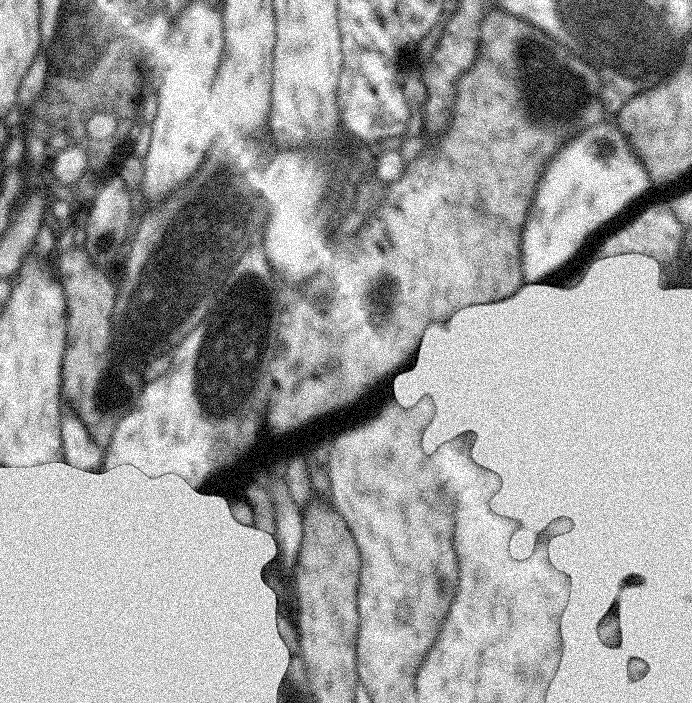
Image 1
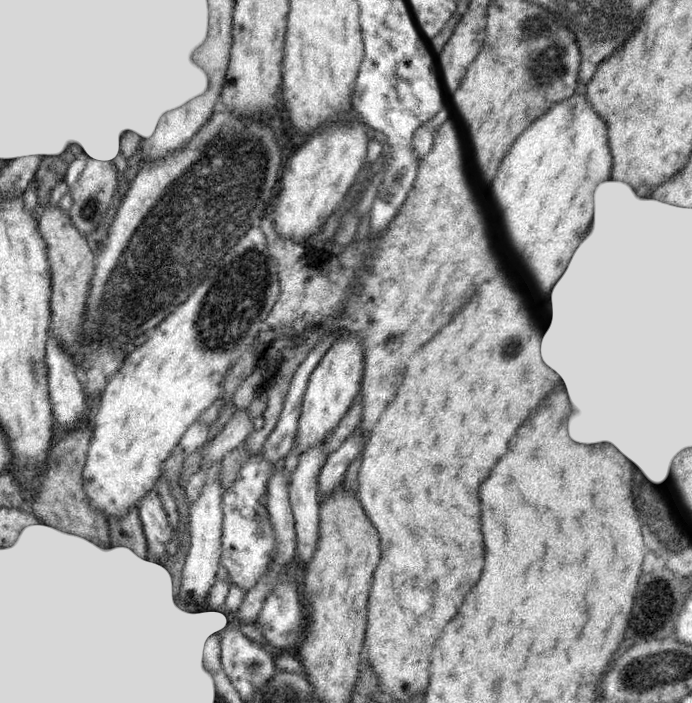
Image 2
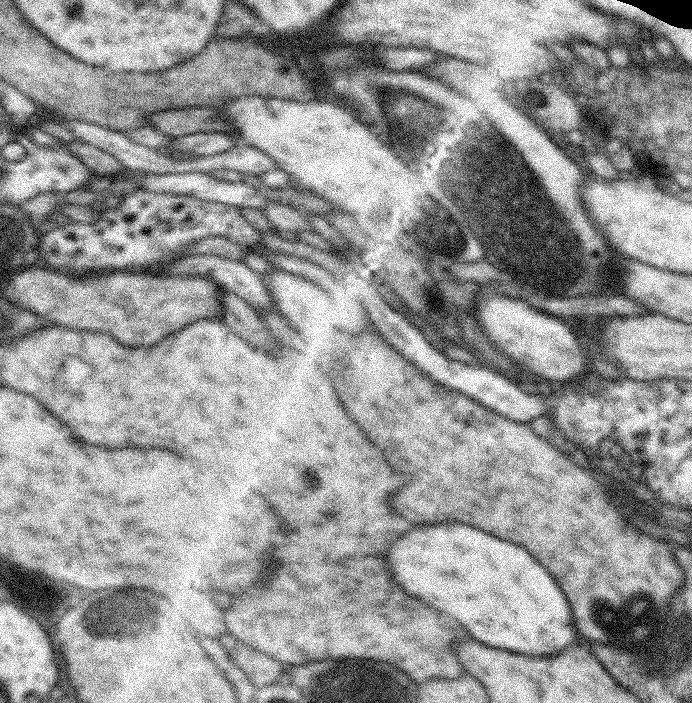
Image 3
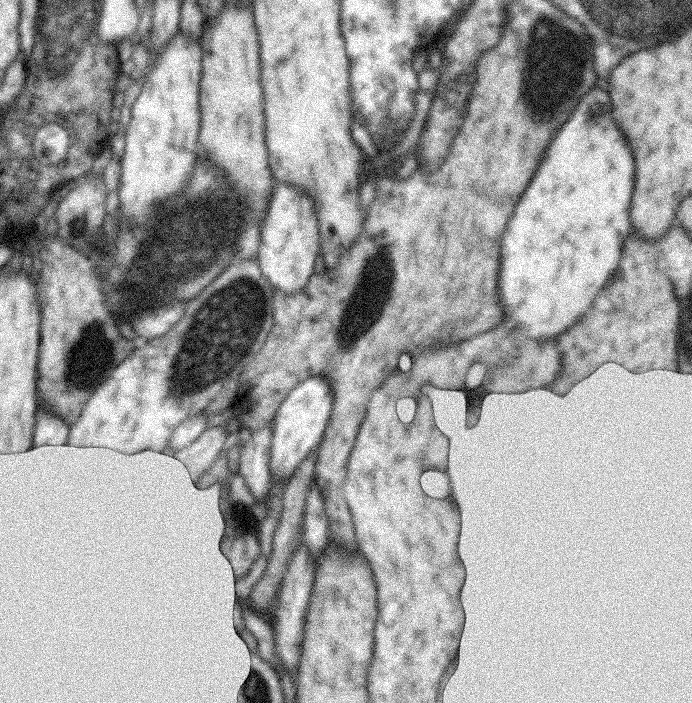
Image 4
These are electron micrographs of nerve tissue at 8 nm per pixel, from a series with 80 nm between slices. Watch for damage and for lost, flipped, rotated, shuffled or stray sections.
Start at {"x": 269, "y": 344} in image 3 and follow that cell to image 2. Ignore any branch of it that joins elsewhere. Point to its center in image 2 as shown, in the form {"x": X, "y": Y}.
{"x": 334, "y": 471}

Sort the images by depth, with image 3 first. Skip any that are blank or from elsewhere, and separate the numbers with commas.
3, 2, 1, 4

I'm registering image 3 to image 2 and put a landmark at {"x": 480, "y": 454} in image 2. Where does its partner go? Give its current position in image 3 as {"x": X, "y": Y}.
{"x": 200, "y": 456}

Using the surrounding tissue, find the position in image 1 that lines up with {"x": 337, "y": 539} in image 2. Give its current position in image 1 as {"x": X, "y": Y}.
{"x": 318, "y": 525}

